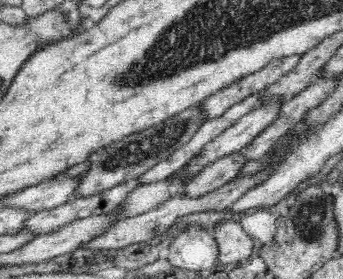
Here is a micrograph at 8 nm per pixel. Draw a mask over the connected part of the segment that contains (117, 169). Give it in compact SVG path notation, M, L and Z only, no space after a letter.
M200 104L190 106L190 108L171 116L168 120L156 126L130 134L128 138L124 138L120 142L114 142L114 144L98 150L98 152L92 152L86 158L86 160L90 161L89 170L78 176L80 184L74 190L74 198L89 197L131 178L136 179L138 176L142 176L152 166L156 166L158 162L162 162L166 158L170 158L172 152L182 148L206 121L206 113L204 113L204 109L200 107Z

